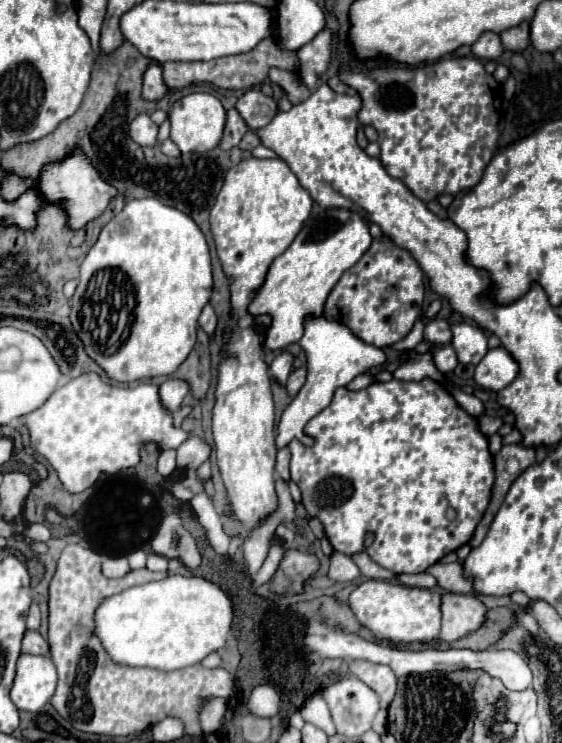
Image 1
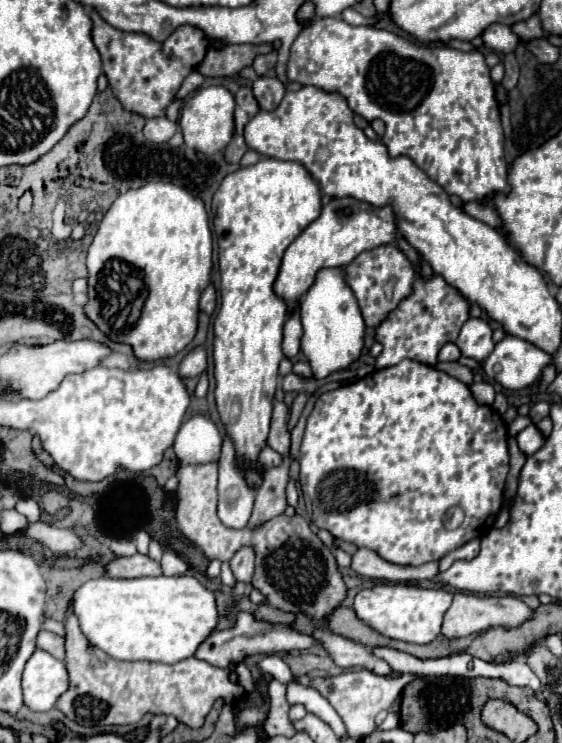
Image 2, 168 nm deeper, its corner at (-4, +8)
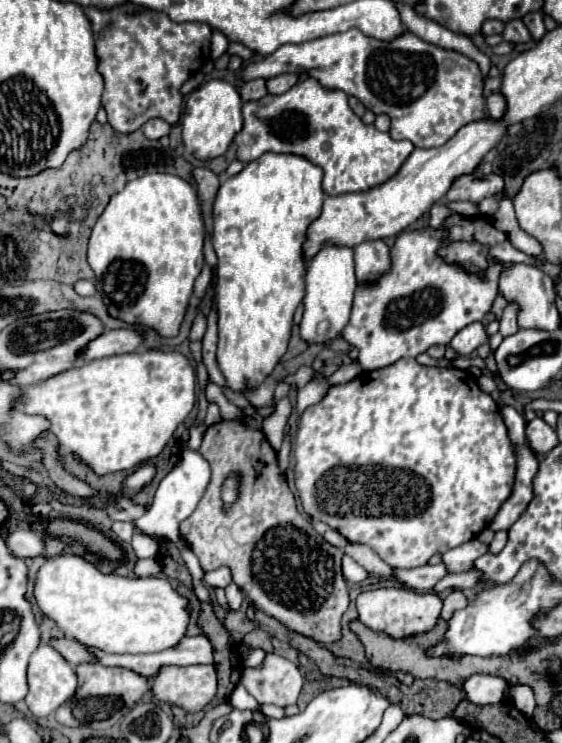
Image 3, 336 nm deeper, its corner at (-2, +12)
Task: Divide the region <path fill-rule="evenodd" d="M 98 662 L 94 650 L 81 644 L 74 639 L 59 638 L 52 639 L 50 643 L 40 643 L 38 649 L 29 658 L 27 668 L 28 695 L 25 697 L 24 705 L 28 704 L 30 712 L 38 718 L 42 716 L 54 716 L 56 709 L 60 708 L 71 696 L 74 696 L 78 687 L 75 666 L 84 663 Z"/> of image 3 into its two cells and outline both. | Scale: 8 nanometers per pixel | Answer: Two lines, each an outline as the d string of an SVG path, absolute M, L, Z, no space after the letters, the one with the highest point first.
M66 637L52 639L50 645L52 645L70 665L73 665L73 667L79 664L98 662L94 650L74 639Z
M40 643L38 649L29 658L27 668L28 695L25 697L24 705L28 704L30 712L38 718L42 716L54 716L56 709L60 708L71 696L74 696L78 687L75 667L61 656L50 643Z

